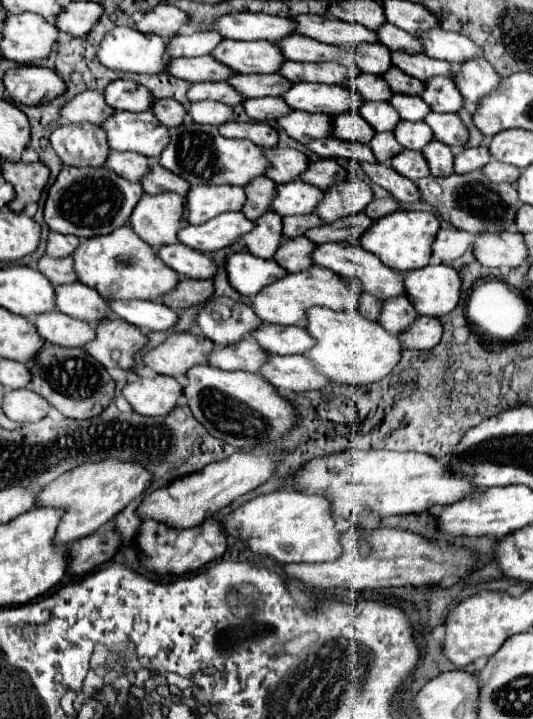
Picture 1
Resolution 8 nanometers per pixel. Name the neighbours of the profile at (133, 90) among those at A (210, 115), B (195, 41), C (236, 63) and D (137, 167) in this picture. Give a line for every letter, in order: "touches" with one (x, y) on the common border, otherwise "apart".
A: apart
B: apart
C: apart
D: apart

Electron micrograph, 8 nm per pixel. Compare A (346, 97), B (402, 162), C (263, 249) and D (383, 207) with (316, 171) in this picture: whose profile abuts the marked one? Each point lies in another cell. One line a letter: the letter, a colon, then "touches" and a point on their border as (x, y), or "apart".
A: apart
B: apart
C: apart
D: apart

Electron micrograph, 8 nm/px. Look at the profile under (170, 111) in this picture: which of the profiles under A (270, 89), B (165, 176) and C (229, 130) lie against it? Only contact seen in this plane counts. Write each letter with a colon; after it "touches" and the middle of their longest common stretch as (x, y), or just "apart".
A: apart
B: apart
C: apart

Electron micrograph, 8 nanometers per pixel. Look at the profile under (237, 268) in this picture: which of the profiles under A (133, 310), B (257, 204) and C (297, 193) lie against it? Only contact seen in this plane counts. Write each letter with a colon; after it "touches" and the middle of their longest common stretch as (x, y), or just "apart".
A: apart
B: apart
C: apart

